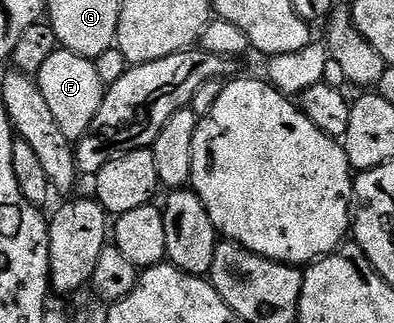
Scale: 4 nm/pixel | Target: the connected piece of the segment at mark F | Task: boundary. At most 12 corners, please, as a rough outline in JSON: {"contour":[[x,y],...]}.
{"contour":[[66,50],[37,83],[65,138],[78,142],[105,85],[95,62]]}

